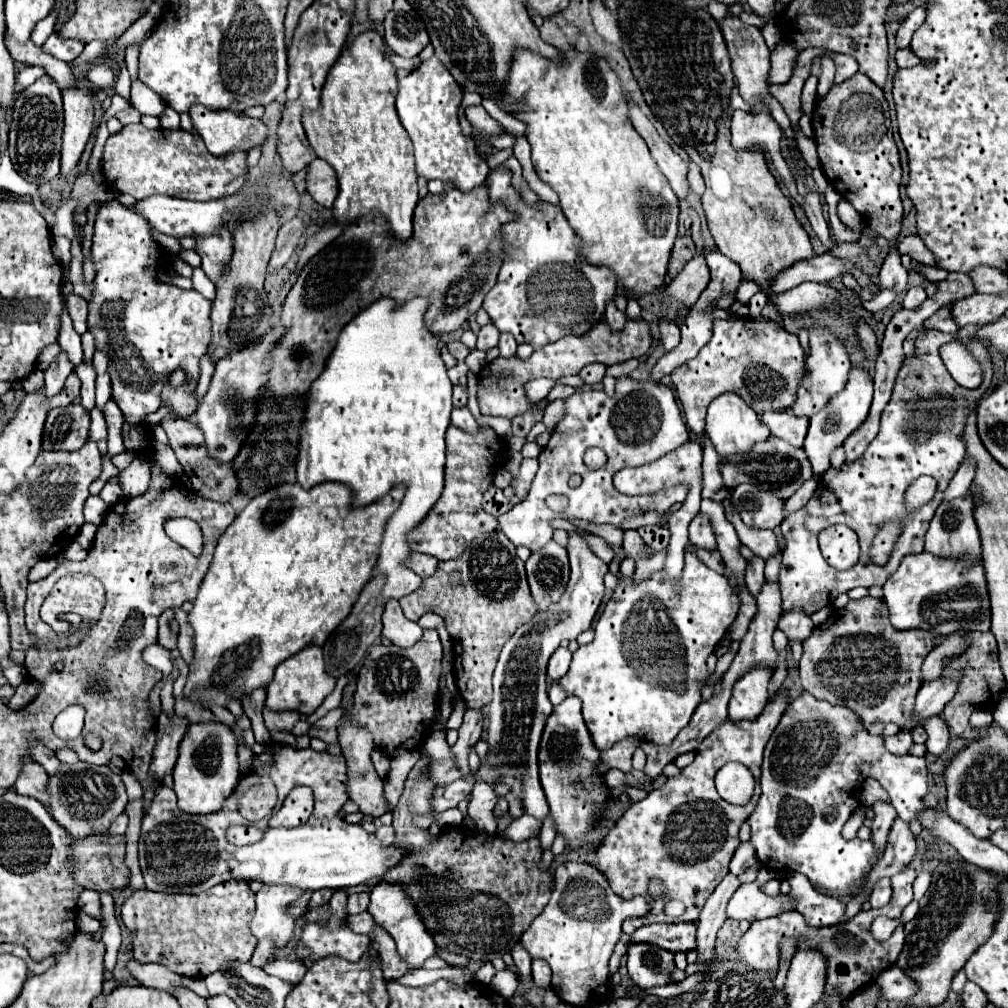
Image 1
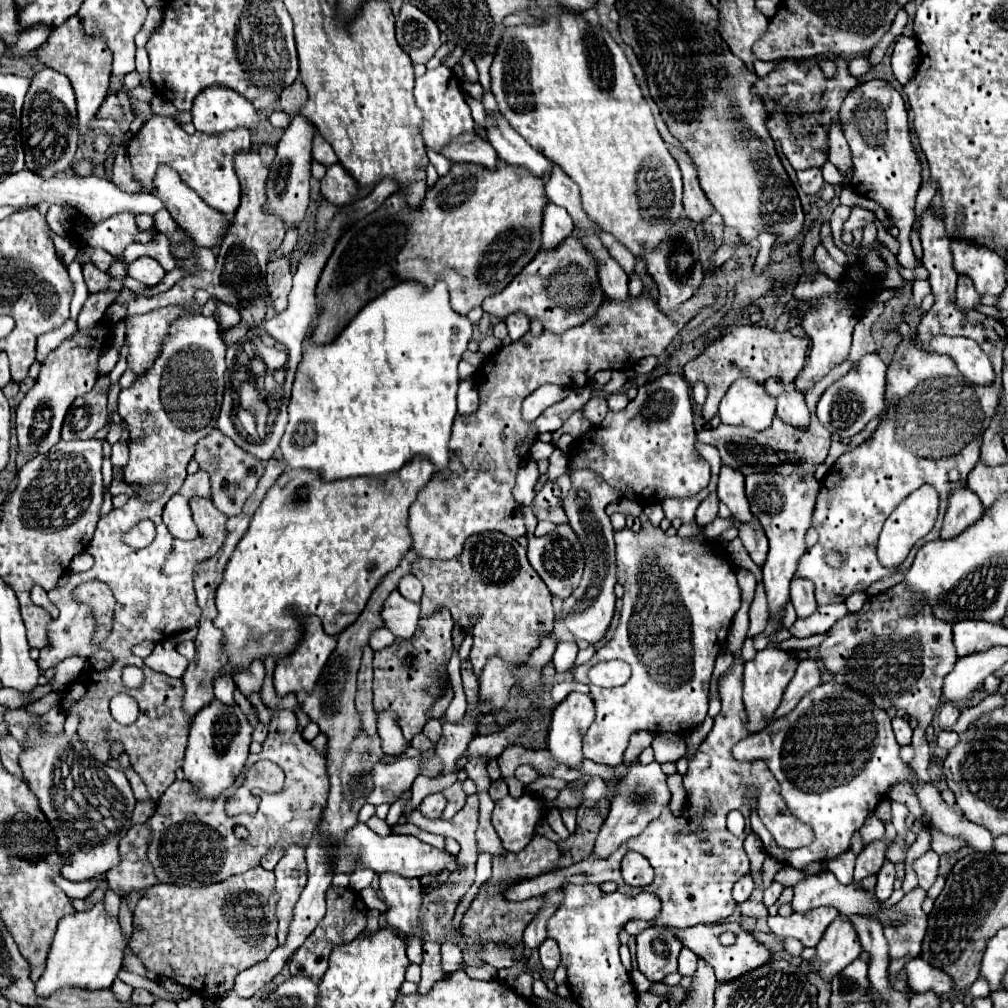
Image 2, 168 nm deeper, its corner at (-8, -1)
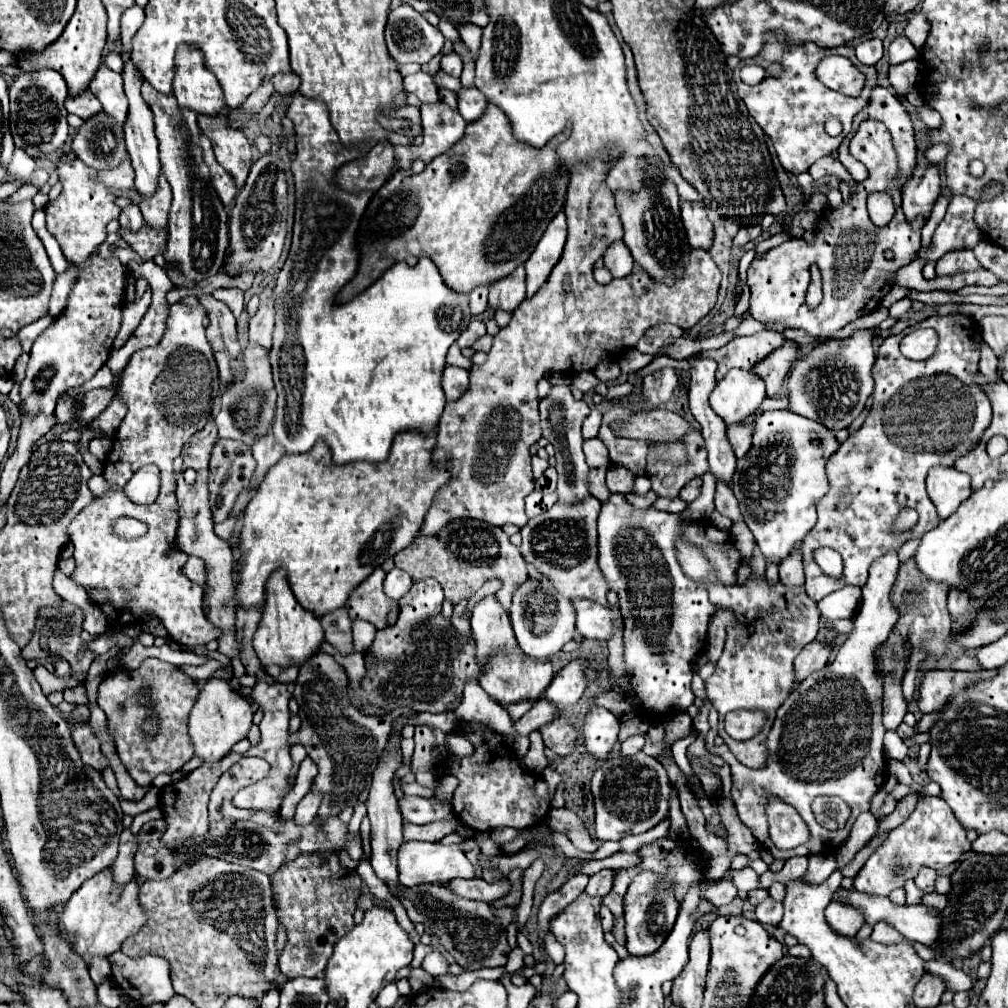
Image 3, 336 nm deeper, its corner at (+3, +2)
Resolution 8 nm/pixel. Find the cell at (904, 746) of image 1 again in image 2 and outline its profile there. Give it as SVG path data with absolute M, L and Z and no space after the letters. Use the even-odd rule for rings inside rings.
M894 718L894 720L892 720L892 726L894 726L894 734L896 734L898 744L900 744L900 746L910 744L910 740L912 740L912 728L910 728L908 720L904 720L904 718Z

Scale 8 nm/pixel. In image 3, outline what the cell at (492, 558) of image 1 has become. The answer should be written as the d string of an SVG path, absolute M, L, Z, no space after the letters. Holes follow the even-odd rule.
M457 519L445 527L435 537L423 539L421 535L403 551L397 553L395 567L407 571L413 581L423 581L433 577L445 591L445 599L457 605L457 599L469 599L473 591L477 591L489 579L501 579L501 589L495 597L503 605L505 611L511 609L511 597L523 585L527 575L525 559L519 549L509 541L509 537L501 531L501 527L493 527L475 519Z

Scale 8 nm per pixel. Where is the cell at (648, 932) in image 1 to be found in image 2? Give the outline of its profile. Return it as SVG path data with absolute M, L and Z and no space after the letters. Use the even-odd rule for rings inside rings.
M712 924L712 926L692 926L686 930L676 930L676 934L682 938L682 944L688 946L692 952L702 956L706 962L712 964L718 982L730 982L732 978L740 978L740 974L748 974L748 970L756 970L756 966L764 966L764 962L772 960L770 950L760 944L748 930L744 930L740 924ZM726 930L736 932L736 944L734 946L722 946L720 934Z

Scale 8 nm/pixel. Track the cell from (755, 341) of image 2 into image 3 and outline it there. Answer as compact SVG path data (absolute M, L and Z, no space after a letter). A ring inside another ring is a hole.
M759 331L749 337L733 337L727 345L711 351L701 351L699 357L715 359L719 363L715 379L719 381L729 369L753 369L759 361L769 357L775 349L785 345L785 337L775 331Z

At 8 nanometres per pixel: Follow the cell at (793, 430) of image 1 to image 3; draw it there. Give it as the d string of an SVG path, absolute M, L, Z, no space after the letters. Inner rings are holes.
M787 341L787 345L781 347L781 351L773 351L769 359L763 359L761 363L757 363L757 367L753 367L753 373L757 373L767 385L767 397L777 397L781 393L783 381L791 369L795 355L797 345L793 341Z

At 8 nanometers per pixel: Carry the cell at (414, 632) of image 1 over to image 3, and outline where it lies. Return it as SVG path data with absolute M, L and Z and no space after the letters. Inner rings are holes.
M375 569L359 587L353 589L347 611L351 619L363 619L373 623L377 629L389 627L387 617L391 609L397 605L397 601L389 599L383 591L383 569Z

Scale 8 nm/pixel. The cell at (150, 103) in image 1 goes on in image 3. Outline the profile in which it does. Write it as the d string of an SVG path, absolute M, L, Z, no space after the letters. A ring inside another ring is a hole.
M133 7L129 11L125 11L123 19L121 19L121 43L123 43L123 51L121 51L121 59L129 61L131 57L131 39L137 33L139 25L143 23L143 9L141 7Z

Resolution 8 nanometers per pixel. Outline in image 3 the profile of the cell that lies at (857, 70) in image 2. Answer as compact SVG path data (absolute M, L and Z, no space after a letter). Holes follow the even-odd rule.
M869 39L855 47L855 55L865 65L875 65L883 57L883 41L881 39Z

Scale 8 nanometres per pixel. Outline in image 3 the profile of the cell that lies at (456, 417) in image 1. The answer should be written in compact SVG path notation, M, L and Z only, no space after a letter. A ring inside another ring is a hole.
M447 365L443 371L443 391L447 401L457 401L469 389L469 371Z

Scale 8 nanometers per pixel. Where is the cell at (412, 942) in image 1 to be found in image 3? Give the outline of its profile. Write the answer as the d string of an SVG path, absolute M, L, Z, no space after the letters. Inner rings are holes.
M393 749L391 753L383 753L381 763L377 765L377 769L373 773L373 785L369 791L369 799L365 803L367 817L371 821L371 867L383 883L397 881L397 847L403 841L403 817L399 813L397 799L395 799L393 785L391 785L393 773L399 765L401 765L401 751L399 749Z

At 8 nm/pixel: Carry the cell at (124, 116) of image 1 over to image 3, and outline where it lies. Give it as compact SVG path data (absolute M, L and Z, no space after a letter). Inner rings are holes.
M83 91L77 97L69 97L65 101L65 107L69 113L79 115L81 119L91 119L93 115L97 115L101 111L101 103L97 101L97 97L91 91Z

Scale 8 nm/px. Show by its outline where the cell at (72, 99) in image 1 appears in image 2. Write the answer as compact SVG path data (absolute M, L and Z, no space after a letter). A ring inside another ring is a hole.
M72 16L52 30L48 42L36 50L36 60L70 78L78 102L78 130L80 134L88 134L88 122L96 116L110 84L112 52L104 46L104 38L88 38L88 34L84 34L84 26L80 26L80 16Z

